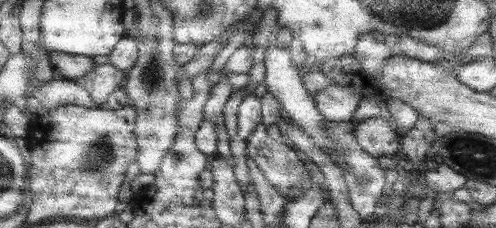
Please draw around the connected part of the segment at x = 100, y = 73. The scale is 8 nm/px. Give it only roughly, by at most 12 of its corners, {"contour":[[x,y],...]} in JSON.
{"contour":[[104,64],[80,82],[98,106],[123,88],[125,71]]}

